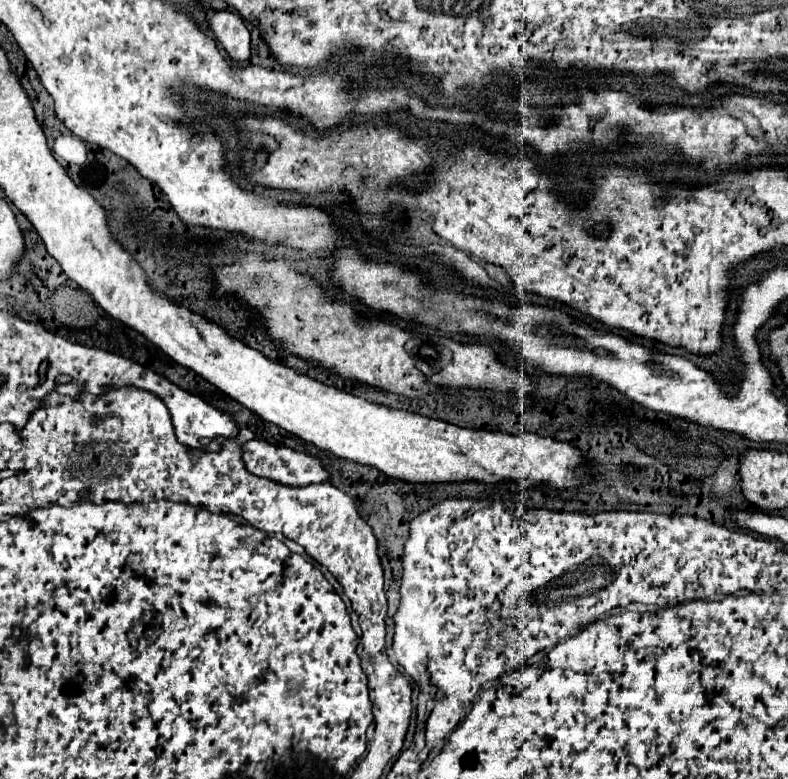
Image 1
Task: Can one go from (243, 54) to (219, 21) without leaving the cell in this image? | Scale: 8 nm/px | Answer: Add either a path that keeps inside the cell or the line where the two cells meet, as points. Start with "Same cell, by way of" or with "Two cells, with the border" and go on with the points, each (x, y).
Same cell, by way of (238, 55), (223, 37)

